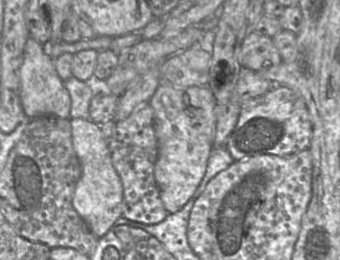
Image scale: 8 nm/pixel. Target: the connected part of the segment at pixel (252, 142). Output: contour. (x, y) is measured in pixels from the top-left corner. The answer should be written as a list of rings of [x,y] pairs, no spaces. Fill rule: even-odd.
[[[284,85],[240,103],[237,124],[224,143],[235,161],[260,155],[291,156],[309,148],[312,123],[303,98]]]

